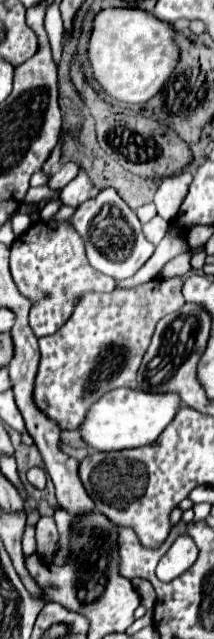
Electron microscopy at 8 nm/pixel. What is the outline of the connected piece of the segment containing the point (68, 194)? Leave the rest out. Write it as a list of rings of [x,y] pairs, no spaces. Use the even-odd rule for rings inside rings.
[[[80,170],[80,174],[76,176],[76,180],[72,180],[72,182],[68,184],[68,188],[62,188],[62,190],[58,192],[58,196],[60,196],[60,200],[62,200],[64,204],[76,208],[76,206],[80,206],[82,202],[88,200],[88,194],[90,194],[92,188],[94,188],[94,186],[92,186],[90,178]]]

